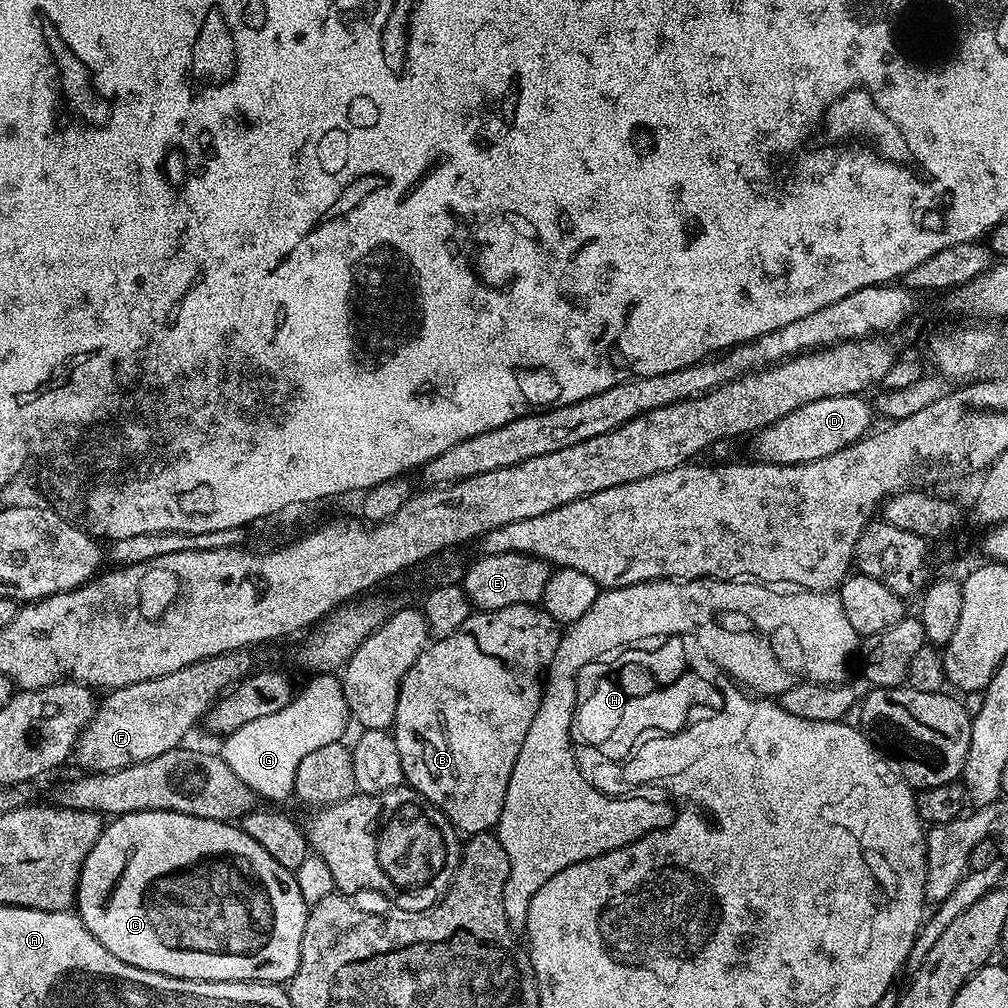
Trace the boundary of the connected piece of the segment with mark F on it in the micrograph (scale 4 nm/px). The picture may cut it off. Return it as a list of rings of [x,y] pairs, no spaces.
[[[241,650],[218,654],[182,670],[174,670],[174,674],[111,689],[105,695],[108,697],[99,701],[96,715],[80,735],[74,753],[75,763],[92,774],[117,772],[181,747],[187,741],[184,739],[188,731],[205,719],[208,709],[253,671],[250,653]]]

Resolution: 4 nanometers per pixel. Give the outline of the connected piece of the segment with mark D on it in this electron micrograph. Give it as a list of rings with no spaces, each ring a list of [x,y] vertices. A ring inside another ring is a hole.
[[[863,395],[818,398],[818,402],[810,402],[798,410],[786,414],[786,418],[778,418],[778,422],[755,433],[753,440],[756,441],[752,444],[753,450],[756,451],[755,459],[761,464],[805,464],[814,462],[818,458],[826,458],[830,454],[838,454],[838,450],[851,444],[857,444],[862,437],[869,435],[870,429],[873,427],[871,424],[874,408],[869,401],[867,404],[864,399]]]

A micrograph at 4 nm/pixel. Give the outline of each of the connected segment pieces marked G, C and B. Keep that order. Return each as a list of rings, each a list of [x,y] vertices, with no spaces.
[[[319,673],[313,675],[308,686],[300,689],[293,695],[290,703],[278,710],[278,714],[268,714],[263,718],[256,718],[245,726],[229,733],[220,755],[227,765],[252,792],[264,797],[268,802],[284,800],[294,794],[294,779],[297,777],[298,765],[302,758],[306,758],[313,750],[321,746],[339,743],[343,738],[347,724],[350,724],[350,713],[346,706],[344,687],[341,679],[333,673]]]
[[[128,812],[117,816],[112,824],[103,829],[94,842],[90,854],[86,854],[86,862],[80,871],[76,887],[75,911],[81,922],[122,962],[130,966],[138,966],[138,970],[150,970],[158,974],[166,974],[183,980],[250,980],[283,985],[292,979],[298,970],[302,934],[306,930],[306,918],[310,905],[302,898],[302,890],[298,890],[298,882],[293,869],[282,866],[246,834],[243,827],[232,822],[198,818],[181,812]]]
[[[535,604],[502,606],[502,610],[489,612],[476,610],[466,618],[466,622],[462,622],[462,626],[458,626],[458,630],[454,630],[454,634],[441,640],[433,639],[424,649],[424,653],[414,662],[414,666],[410,666],[410,670],[402,678],[394,735],[398,746],[398,758],[402,758],[402,770],[407,787],[425,796],[433,806],[448,815],[448,821],[461,833],[486,832],[495,829],[500,823],[506,790],[510,786],[510,774],[514,774],[514,762],[518,762],[518,750],[522,750],[522,742],[526,742],[526,730],[530,730],[530,722],[534,722],[534,714],[538,714],[540,693],[544,690],[544,677],[554,658],[554,650],[558,650],[561,635],[561,625],[557,624],[554,618],[550,618],[550,614],[546,614],[543,607]]]

